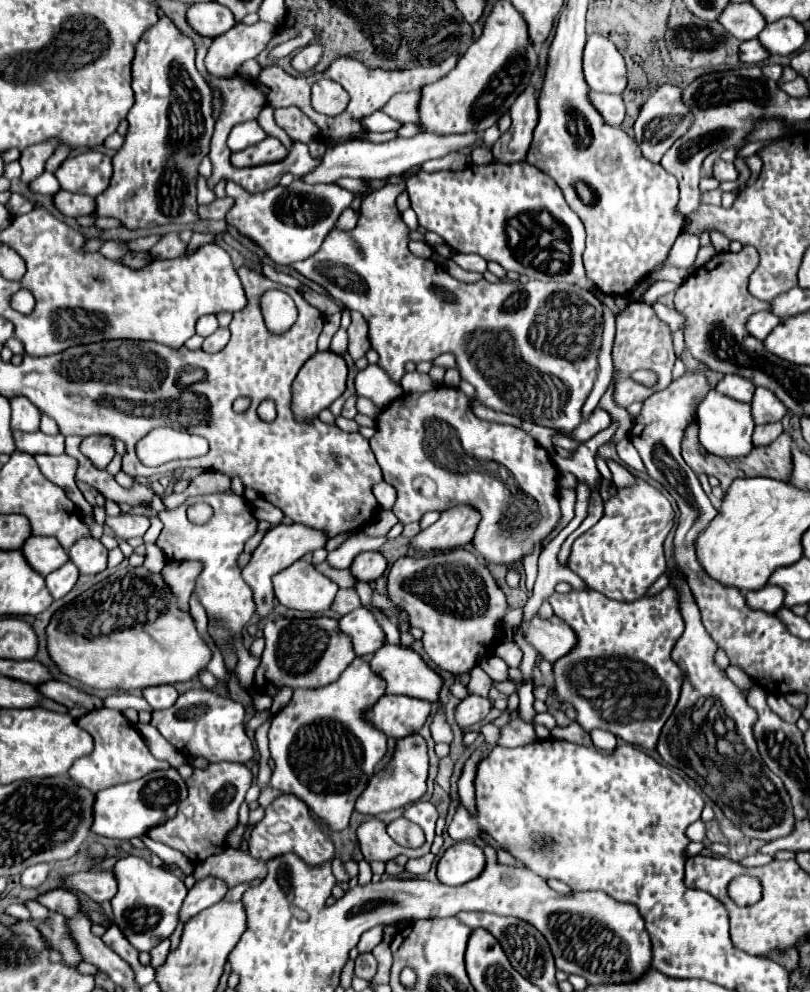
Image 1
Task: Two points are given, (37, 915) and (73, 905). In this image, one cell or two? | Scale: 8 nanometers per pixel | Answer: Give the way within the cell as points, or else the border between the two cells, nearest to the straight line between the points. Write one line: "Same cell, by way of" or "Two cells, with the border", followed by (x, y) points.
Two cells, with the border (36, 900), (39, 904), (42, 904), (45, 908), (47, 908), (47, 910), (50, 910), (50, 913)

